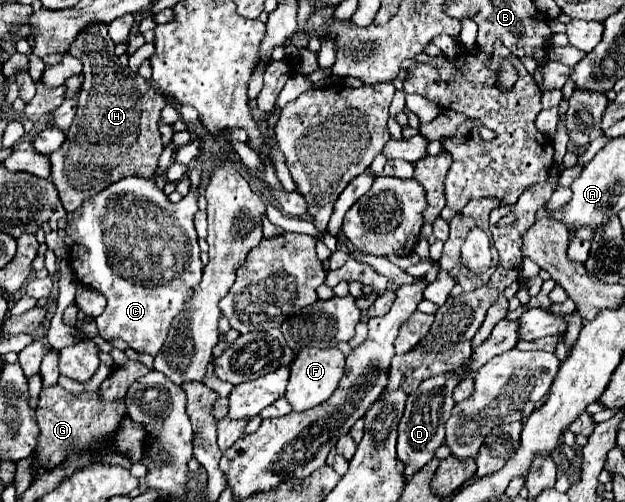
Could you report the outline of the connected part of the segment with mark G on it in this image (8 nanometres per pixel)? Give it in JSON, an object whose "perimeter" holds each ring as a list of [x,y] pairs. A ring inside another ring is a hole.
{"perimeter":[[[54,384],[52,388],[42,388],[40,402],[36,408],[36,422],[40,434],[32,454],[34,460],[30,464],[32,478],[38,474],[38,470],[52,470],[64,466],[68,464],[68,460],[72,460],[72,456],[84,456],[84,454],[90,454],[92,462],[130,468],[132,462],[128,460],[128,456],[120,456],[120,452],[116,452],[112,446],[106,446],[106,442],[114,436],[116,428],[120,428],[124,416],[128,416],[124,400],[104,402],[100,400],[98,392],[72,394],[64,390],[60,384]]]}

